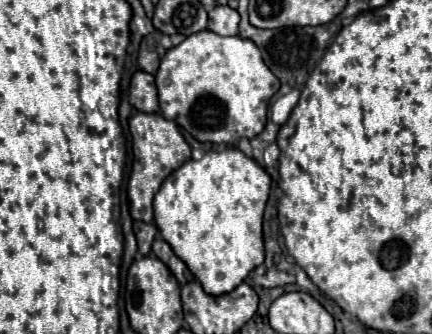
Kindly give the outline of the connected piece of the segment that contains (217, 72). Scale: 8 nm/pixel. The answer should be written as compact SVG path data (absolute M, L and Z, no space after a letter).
M211 30L191 34L179 46L171 48L163 58L155 80L159 88L159 108L163 118L173 120L197 142L211 142L223 146L235 146L241 138L251 140L261 134L267 122L269 100L279 90L279 80L265 66L255 42L243 40L239 36L219 36Z

